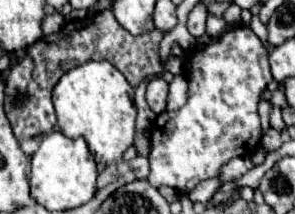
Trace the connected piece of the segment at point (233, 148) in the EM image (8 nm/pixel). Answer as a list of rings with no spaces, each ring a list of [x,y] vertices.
[[[235,27],[225,33],[225,37],[219,41],[219,45],[201,45],[193,47],[187,55],[185,67],[187,67],[187,83],[189,83],[189,99],[187,103],[173,111],[159,117],[159,129],[161,135],[151,137],[151,173],[149,183],[153,187],[173,187],[181,195],[187,195],[205,179],[213,179],[221,175],[221,169],[233,159],[233,157],[251,157],[259,145],[261,145],[261,123],[257,115],[257,103],[261,93],[267,89],[267,85],[273,81],[267,61],[267,49],[263,47],[261,39],[249,29],[249,27]]]

